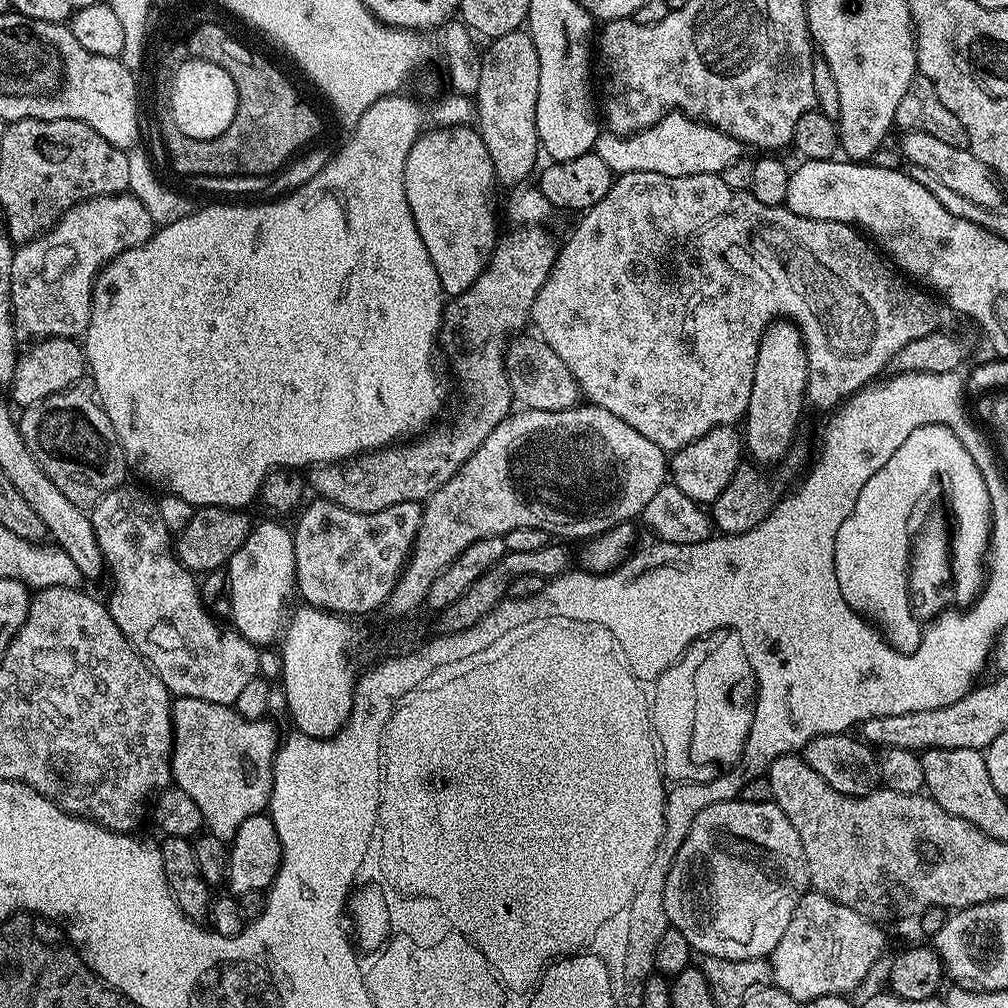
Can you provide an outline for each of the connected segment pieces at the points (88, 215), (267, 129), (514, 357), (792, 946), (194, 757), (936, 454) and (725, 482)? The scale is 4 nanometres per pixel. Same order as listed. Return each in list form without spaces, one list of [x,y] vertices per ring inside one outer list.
[[[131,194],[118,196],[95,196],[75,204],[65,216],[46,232],[41,232],[34,240],[21,244],[12,253],[10,266],[10,298],[12,299],[12,320],[21,337],[29,336],[29,341],[49,340],[52,336],[69,338],[83,337],[88,331],[90,310],[92,309],[92,287],[96,275],[114,257],[146,242],[152,237],[154,225],[146,206]]]
[[[202,28],[192,39],[192,51],[197,52],[197,60],[214,62],[214,66],[222,66],[230,78],[234,78],[234,86],[238,90],[238,110],[234,122],[218,138],[213,140],[199,140],[190,138],[186,134],[176,136],[172,140],[172,148],[166,152],[167,159],[172,160],[172,168],[180,176],[268,176],[276,172],[299,148],[315,141],[313,135],[317,129],[317,121],[308,108],[298,105],[292,88],[274,72],[264,60],[256,56],[248,56],[239,44],[224,36],[220,29]]]
[[[518,334],[509,339],[505,352],[505,368],[513,399],[523,408],[557,412],[577,407],[582,393],[569,367],[554,353],[548,343],[537,335]]]
[[[809,890],[796,904],[794,914],[790,918],[790,926],[786,926],[786,934],[773,950],[770,963],[772,966],[772,982],[782,989],[790,998],[807,1002],[823,996],[842,996],[852,991],[868,976],[868,971],[876,964],[880,951],[884,948],[884,932],[879,923],[867,920],[862,914],[850,910],[850,906],[842,906],[821,892]]]
[[[178,696],[172,700],[172,754],[170,763],[172,765],[172,784],[177,788],[181,788],[186,794],[194,800],[198,810],[202,810],[202,818],[204,819],[204,828],[218,840],[230,842],[234,838],[234,834],[238,830],[238,826],[242,826],[242,822],[246,822],[246,818],[250,818],[254,814],[264,812],[268,806],[268,799],[272,796],[272,763],[276,760],[276,749],[278,747],[278,736],[276,740],[276,728],[271,724],[271,719],[247,720],[242,718],[242,714],[238,714],[235,707],[227,704],[215,704],[214,702],[206,702],[202,698],[186,698]]]
[[[947,423],[922,426],[916,434],[910,434],[908,442],[890,460],[890,464],[874,474],[862,498],[854,498],[850,510],[838,526],[840,536],[836,542],[836,576],[846,598],[846,606],[860,608],[854,600],[860,596],[860,590],[854,590],[856,574],[872,572],[872,554],[879,556],[883,563],[889,562],[894,566],[897,597],[890,604],[896,609],[892,612],[892,618],[881,617],[879,632],[889,645],[902,653],[913,653],[918,648],[918,642],[923,640],[923,631],[916,625],[909,602],[908,569],[911,567],[912,530],[909,530],[908,524],[938,472],[946,472],[944,478],[950,490],[950,504],[954,514],[950,540],[952,596],[957,607],[971,607],[979,599],[986,581],[986,557],[991,542],[993,512],[990,510],[990,496],[981,471]]]
[[[720,424],[714,430],[702,434],[702,438],[671,453],[671,483],[675,484],[678,490],[682,490],[682,494],[686,494],[686,498],[690,498],[695,504],[711,506],[720,497],[722,490],[730,486],[734,474],[742,467],[740,452],[742,456],[741,433],[733,425]]]

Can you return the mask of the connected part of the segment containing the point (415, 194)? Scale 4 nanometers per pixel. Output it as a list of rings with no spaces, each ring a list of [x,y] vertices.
[[[472,126],[421,132],[406,156],[404,185],[414,226],[422,234],[426,254],[434,262],[445,297],[462,294],[482,274],[498,239],[496,204],[492,201],[498,181],[486,142],[482,142],[479,131]]]

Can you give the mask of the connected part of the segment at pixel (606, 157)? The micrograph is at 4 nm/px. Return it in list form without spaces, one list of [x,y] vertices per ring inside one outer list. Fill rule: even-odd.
[[[673,114],[632,136],[601,134],[596,140],[594,151],[614,174],[653,172],[667,176],[689,176],[724,173],[726,166],[741,159],[742,145],[730,134],[712,128],[709,124],[701,124],[691,116]]]

